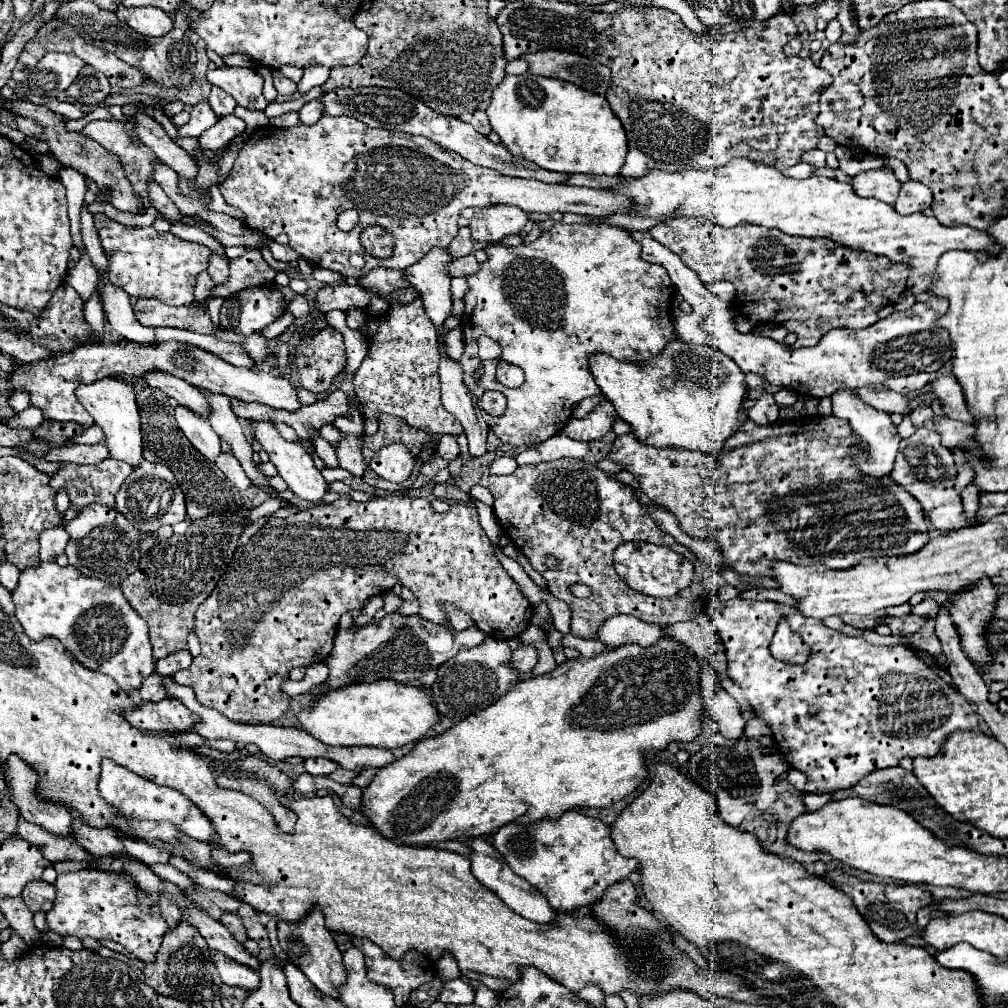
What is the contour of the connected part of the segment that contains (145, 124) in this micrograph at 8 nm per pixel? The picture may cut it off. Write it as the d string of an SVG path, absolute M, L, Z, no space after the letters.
M136 114L136 132L142 144L146 144L160 162L164 162L168 168L172 168L178 178L194 180L198 176L198 164L192 156L188 156L180 146L172 142L172 138L166 134L166 130L150 116Z

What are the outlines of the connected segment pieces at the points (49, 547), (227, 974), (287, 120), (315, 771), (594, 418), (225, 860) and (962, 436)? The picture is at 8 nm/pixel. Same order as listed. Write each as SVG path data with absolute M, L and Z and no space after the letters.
M62 526L52 528L52 530L44 530L40 534L40 560L42 562L56 560L64 552L64 548L68 544L68 538L70 536Z
M216 952L214 964L218 968L222 982L228 984L228 986L238 986L238 988L244 988L244 990L256 990L258 984L260 984L260 976L258 976L256 970L238 964L236 960L224 956L222 952Z
M286 112L286 114L282 114L282 116L270 118L270 124L272 124L272 126L278 126L278 128L296 126L296 124L298 124L298 112Z
M308 758L304 760L304 766L306 766L306 772L312 774L312 776L328 776L330 772L334 772L338 766L336 762L332 760L324 760L324 758Z
M602 400L588 416L584 416L582 420L570 420L566 424L566 428L562 428L562 432L566 436L570 436L572 440L580 440L580 442L594 442L600 440L614 424L616 420L616 412L614 406L608 400Z
M216 848L216 852L212 852L216 864L222 868L222 870L228 870L232 866L240 866L244 862L250 860L250 856L246 852L238 852L238 854L230 854L230 852L224 852L222 848Z
M936 416L932 422L936 432L942 436L942 444L946 448L964 450L968 448L968 444L972 444L972 436L976 434L976 428L972 428L972 424L950 420L948 416Z

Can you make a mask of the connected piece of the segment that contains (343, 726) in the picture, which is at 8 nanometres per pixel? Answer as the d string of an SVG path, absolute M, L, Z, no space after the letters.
M378 680L328 692L316 700L310 710L302 710L298 720L302 730L328 746L376 746L394 750L424 738L428 730L440 722L440 714L424 688L398 684L394 680Z

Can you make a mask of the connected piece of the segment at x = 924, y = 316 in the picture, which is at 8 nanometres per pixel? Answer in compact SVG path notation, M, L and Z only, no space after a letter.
M630 232L630 236L642 244L642 258L652 264L660 264L668 270L678 294L694 308L692 314L673 311L672 322L680 340L688 344L702 344L720 350L730 356L744 374L752 372L768 380L772 386L784 386L798 394L826 398L840 388L862 388L870 384L884 384L894 376L910 376L918 372L936 372L948 360L952 360L952 340L948 330L936 326L936 320L948 310L948 300L930 296L924 302L916 302L904 312L894 312L888 318L862 330L830 330L818 346L812 348L788 348L766 336L740 334L734 328L732 316L726 312L726 302L708 292L678 254L656 242L648 232Z

